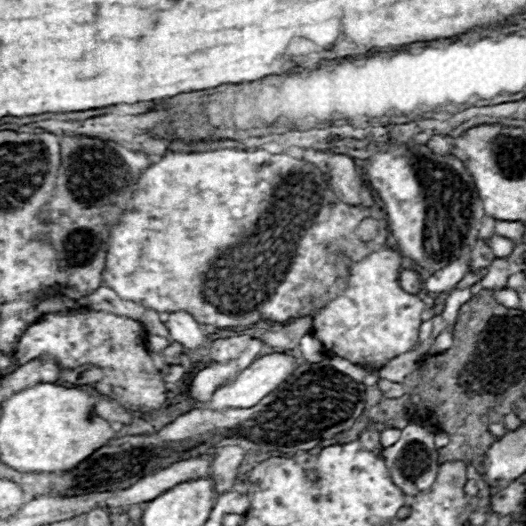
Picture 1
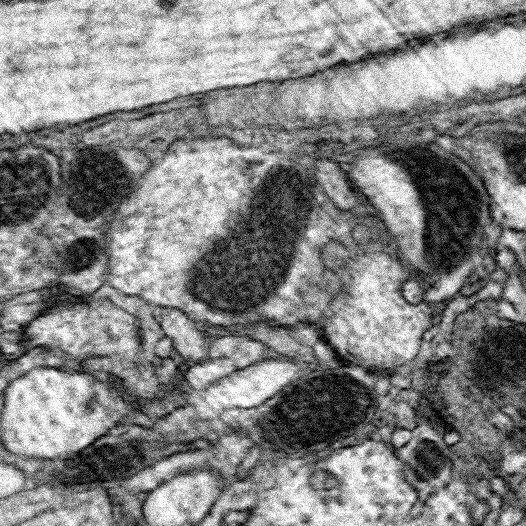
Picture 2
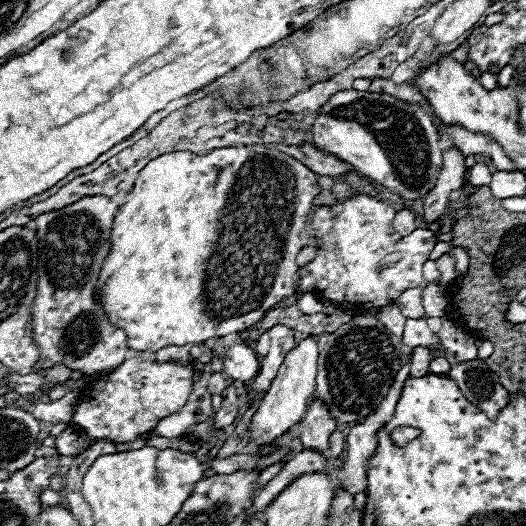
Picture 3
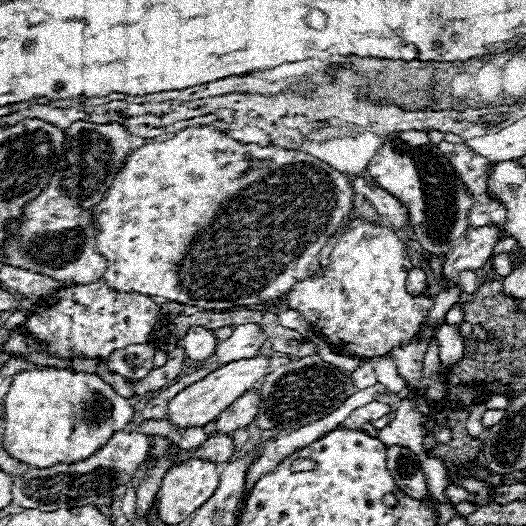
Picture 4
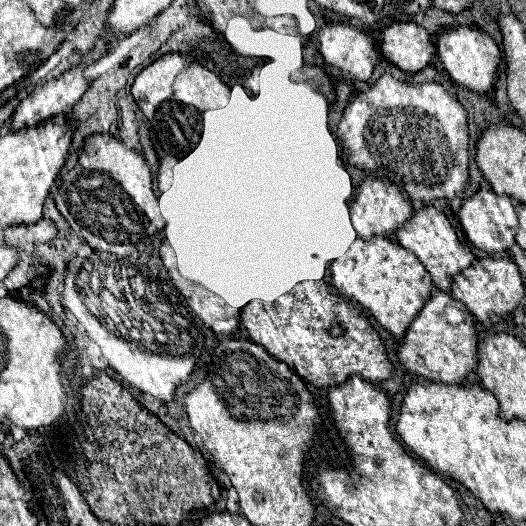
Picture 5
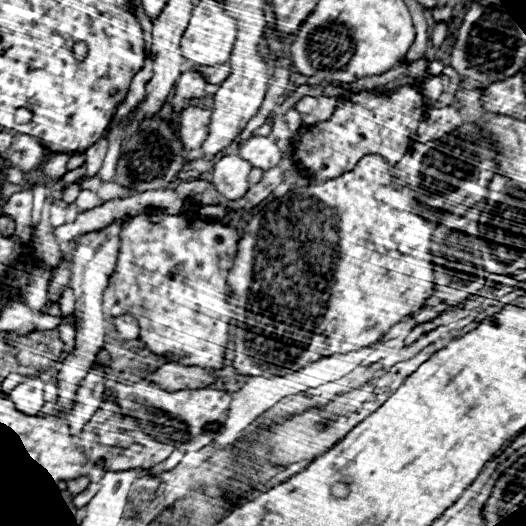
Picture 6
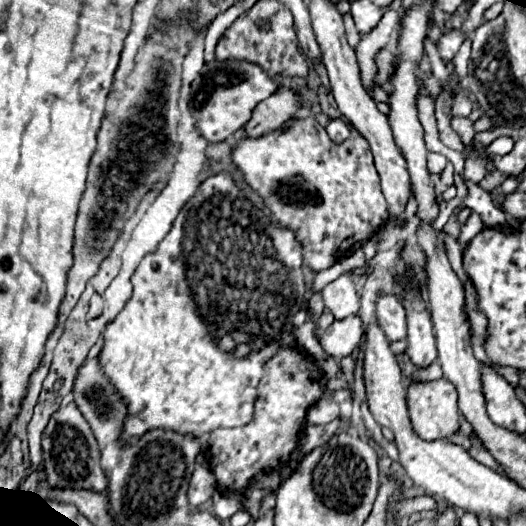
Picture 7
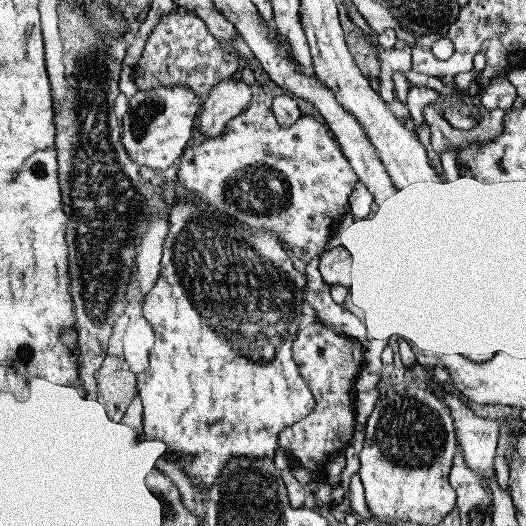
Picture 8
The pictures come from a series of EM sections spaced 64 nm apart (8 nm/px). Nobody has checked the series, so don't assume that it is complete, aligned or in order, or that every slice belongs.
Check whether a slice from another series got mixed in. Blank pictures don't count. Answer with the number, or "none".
5

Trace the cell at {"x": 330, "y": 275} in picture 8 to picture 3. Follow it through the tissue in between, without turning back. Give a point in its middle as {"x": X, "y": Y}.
{"x": 283, "y": 341}

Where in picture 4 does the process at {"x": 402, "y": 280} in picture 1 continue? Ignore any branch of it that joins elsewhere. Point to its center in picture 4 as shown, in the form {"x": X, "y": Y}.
{"x": 416, "y": 284}

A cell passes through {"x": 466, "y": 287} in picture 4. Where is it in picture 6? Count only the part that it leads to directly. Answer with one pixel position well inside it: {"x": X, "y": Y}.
{"x": 66, "y": 334}

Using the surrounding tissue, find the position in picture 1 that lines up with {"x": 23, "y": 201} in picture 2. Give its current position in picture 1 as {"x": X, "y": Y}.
{"x": 20, "y": 180}

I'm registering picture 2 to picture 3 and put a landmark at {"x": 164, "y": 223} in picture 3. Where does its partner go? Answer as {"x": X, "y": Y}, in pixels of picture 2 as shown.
{"x": 183, "y": 190}

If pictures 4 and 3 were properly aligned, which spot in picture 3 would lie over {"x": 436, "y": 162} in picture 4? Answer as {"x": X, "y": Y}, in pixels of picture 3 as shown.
{"x": 376, "y": 106}

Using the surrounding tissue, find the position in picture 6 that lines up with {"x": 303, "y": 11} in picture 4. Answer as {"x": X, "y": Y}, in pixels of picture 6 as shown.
{"x": 353, "y": 490}

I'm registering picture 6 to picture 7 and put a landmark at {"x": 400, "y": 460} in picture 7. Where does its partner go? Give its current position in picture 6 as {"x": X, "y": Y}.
{"x": 268, "y": 21}

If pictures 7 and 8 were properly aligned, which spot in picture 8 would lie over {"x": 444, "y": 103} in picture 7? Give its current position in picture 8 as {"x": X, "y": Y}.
{"x": 369, "y": 35}

